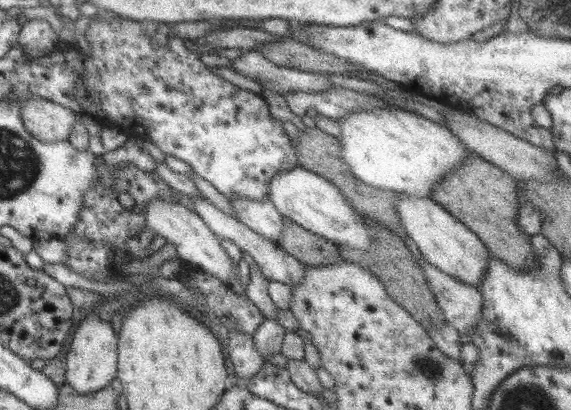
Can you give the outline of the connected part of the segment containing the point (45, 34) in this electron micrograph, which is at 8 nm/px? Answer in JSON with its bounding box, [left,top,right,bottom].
[17,18,58,57]

